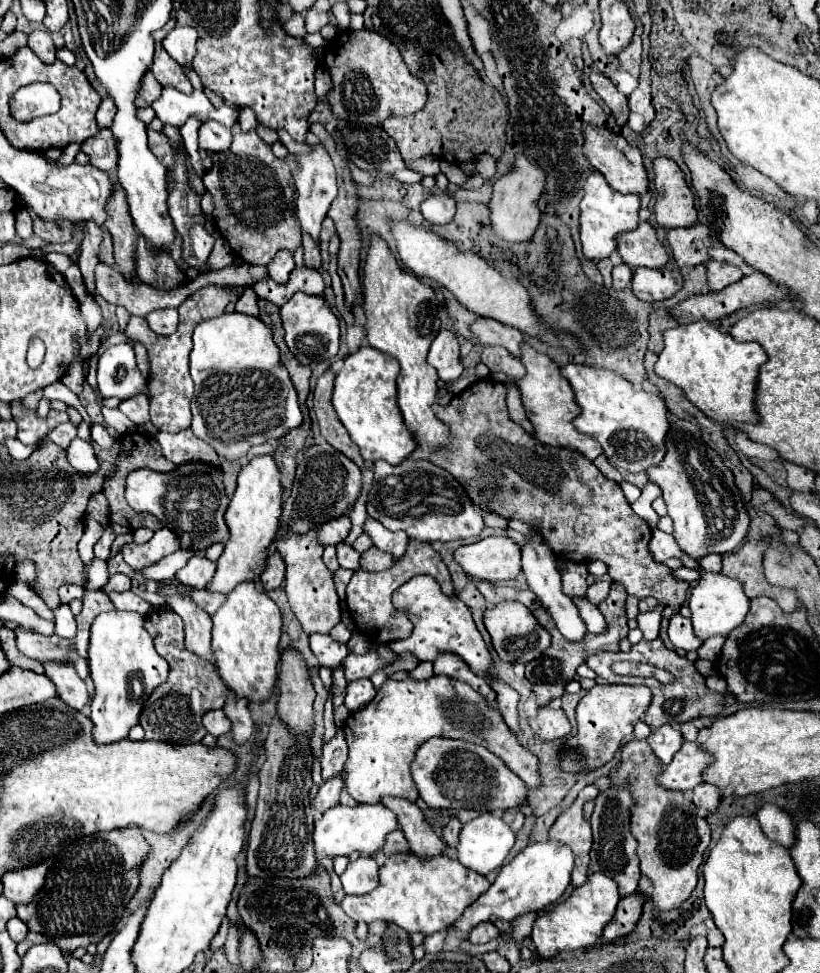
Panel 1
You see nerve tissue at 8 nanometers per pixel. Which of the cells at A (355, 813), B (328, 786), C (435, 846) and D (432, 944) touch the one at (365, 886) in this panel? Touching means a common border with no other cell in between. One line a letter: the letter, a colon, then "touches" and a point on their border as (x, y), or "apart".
A: touches (369, 856)
B: apart
C: apart
D: apart

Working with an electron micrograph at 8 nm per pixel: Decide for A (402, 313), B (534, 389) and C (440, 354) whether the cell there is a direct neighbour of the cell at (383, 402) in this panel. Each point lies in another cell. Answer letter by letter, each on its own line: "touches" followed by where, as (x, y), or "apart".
A: touches (396, 390)
B: apart
C: apart

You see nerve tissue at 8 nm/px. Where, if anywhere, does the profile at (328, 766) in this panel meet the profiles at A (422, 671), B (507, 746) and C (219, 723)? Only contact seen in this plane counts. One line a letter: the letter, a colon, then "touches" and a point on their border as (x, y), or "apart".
A: apart
B: touches (347, 748)
C: apart

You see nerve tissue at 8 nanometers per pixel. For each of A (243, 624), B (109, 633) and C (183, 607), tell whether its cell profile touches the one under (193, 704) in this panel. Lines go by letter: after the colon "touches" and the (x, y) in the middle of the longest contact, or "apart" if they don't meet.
A: touches (221, 678)
B: touches (162, 657)
C: touches (184, 636)

